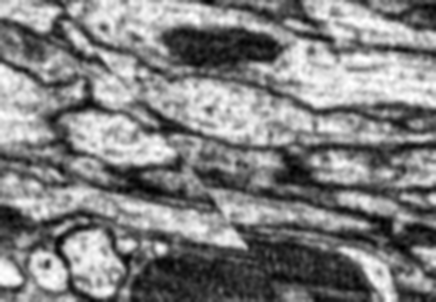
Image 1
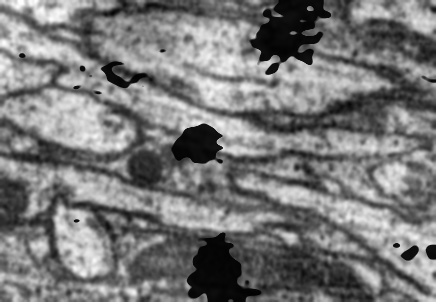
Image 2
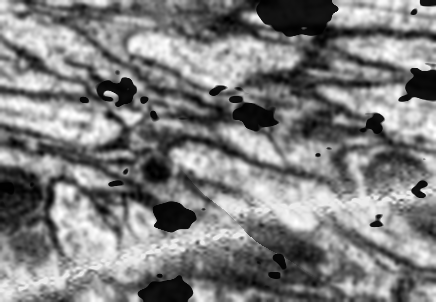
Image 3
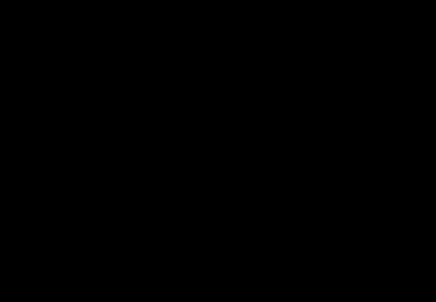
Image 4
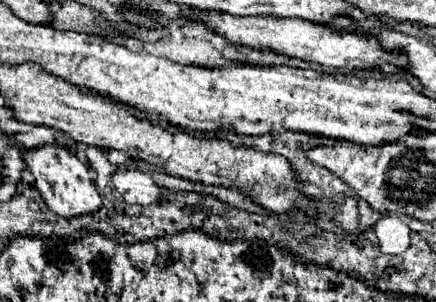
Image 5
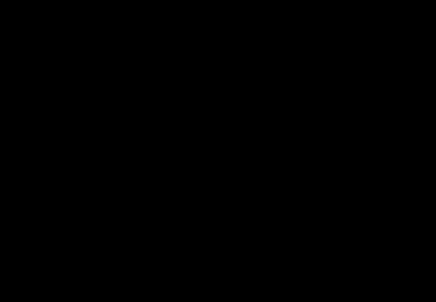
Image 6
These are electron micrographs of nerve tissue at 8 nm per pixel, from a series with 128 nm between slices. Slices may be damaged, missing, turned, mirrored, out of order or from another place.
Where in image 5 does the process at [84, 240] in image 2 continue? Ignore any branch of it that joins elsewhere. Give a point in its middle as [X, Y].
[67, 186]

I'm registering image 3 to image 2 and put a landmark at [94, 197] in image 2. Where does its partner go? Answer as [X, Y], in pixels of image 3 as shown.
[101, 196]

